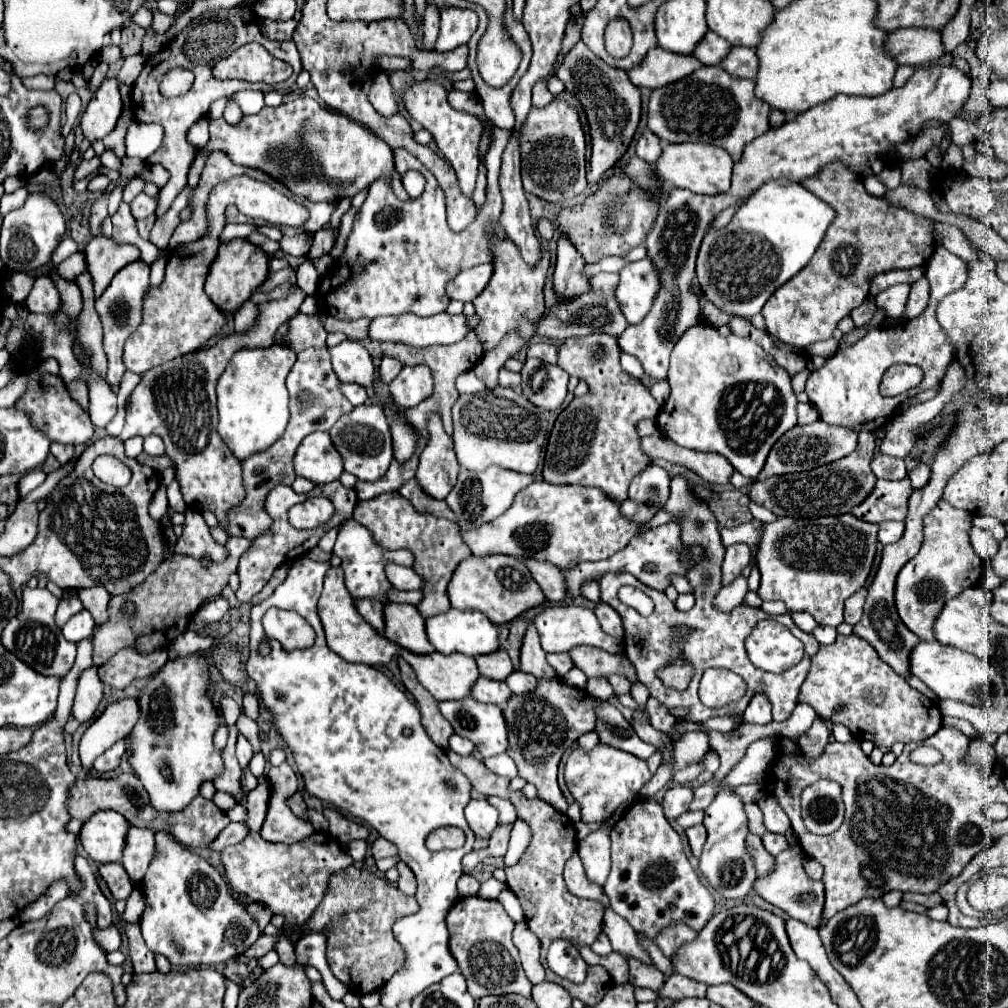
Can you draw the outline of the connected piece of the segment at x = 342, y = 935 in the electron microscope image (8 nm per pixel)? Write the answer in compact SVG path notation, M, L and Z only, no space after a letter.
M353 865L337 875L331 877L329 881L329 893L325 893L321 905L313 911L309 921L301 925L301 935L321 931L327 937L327 963L333 975L347 985L347 989L355 995L367 995L377 989L381 989L389 977L403 965L405 955L401 953L401 945L393 937L393 923L405 915L411 915L419 909L417 899L413 895L405 895L397 889L397 885L391 885L387 879L377 879L371 871L367 869L355 869Z

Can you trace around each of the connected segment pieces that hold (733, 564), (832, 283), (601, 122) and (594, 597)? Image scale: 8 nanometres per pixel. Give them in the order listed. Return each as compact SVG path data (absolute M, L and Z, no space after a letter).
M741 543L739 545L731 545L725 551L725 559L723 559L723 587L733 583L737 577L741 577L743 569L749 565L751 555L741 555Z
M839 161L827 165L811 181L803 181L803 185L837 209L837 221L829 227L813 261L785 289L773 293L761 315L771 335L807 351L809 345L831 339L837 323L863 303L865 287L883 271L883 261L895 261L895 269L921 267L935 251L935 237L929 217L895 207L885 197L869 195L857 175L849 173Z
M579 41L565 57L563 65L555 73L567 87L569 93L581 99L589 127L591 127L591 141L593 141L593 155L591 155L591 169L587 175L589 183L597 183L609 169L613 169L619 159L625 155L639 119L641 119L641 93L629 81L623 69L609 67L603 59L597 59L593 51L587 49L583 41Z
M589 579L581 585L581 597L599 603L599 595L601 595L601 591L599 591L599 583L595 579Z

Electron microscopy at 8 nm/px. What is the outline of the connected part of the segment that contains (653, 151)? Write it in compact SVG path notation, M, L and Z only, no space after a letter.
M647 129L637 141L637 157L641 157L643 161L649 161L649 163L655 163L661 157L661 153L663 153L661 139Z

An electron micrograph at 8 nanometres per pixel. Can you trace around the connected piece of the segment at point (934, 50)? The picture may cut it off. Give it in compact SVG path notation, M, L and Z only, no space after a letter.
M899 29L889 35L887 49L899 65L927 65L945 55L941 33L935 29Z

